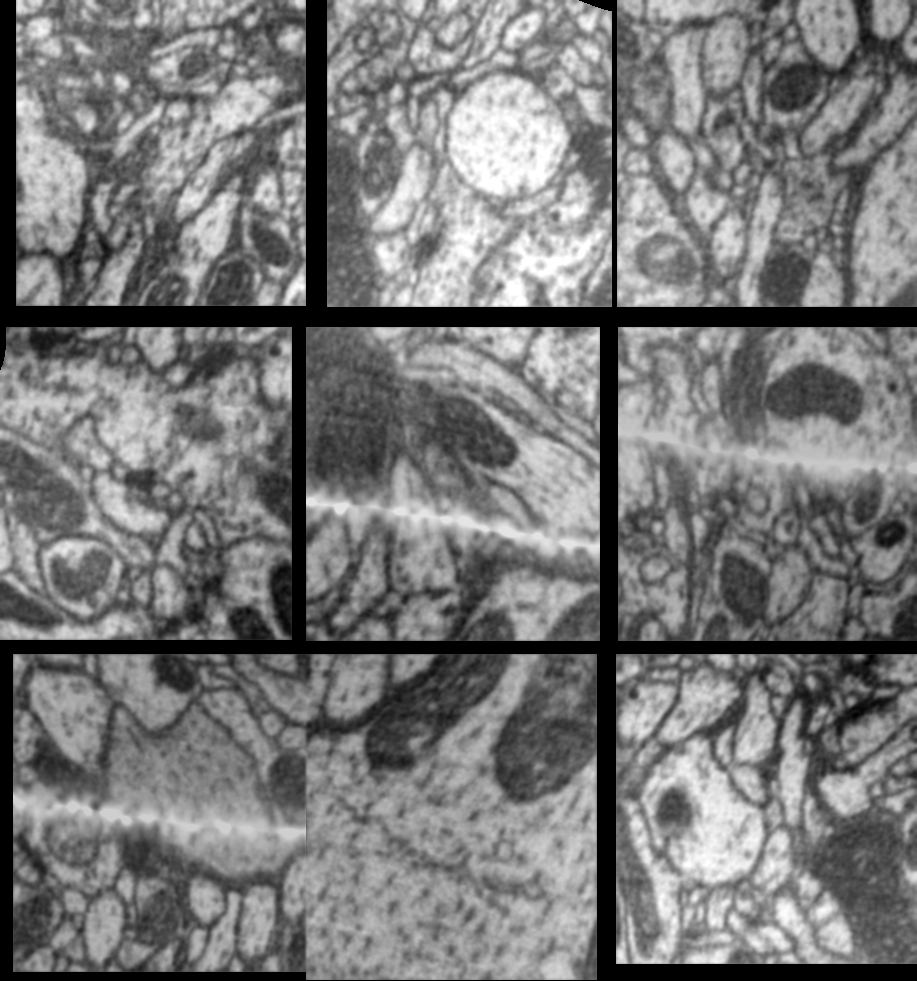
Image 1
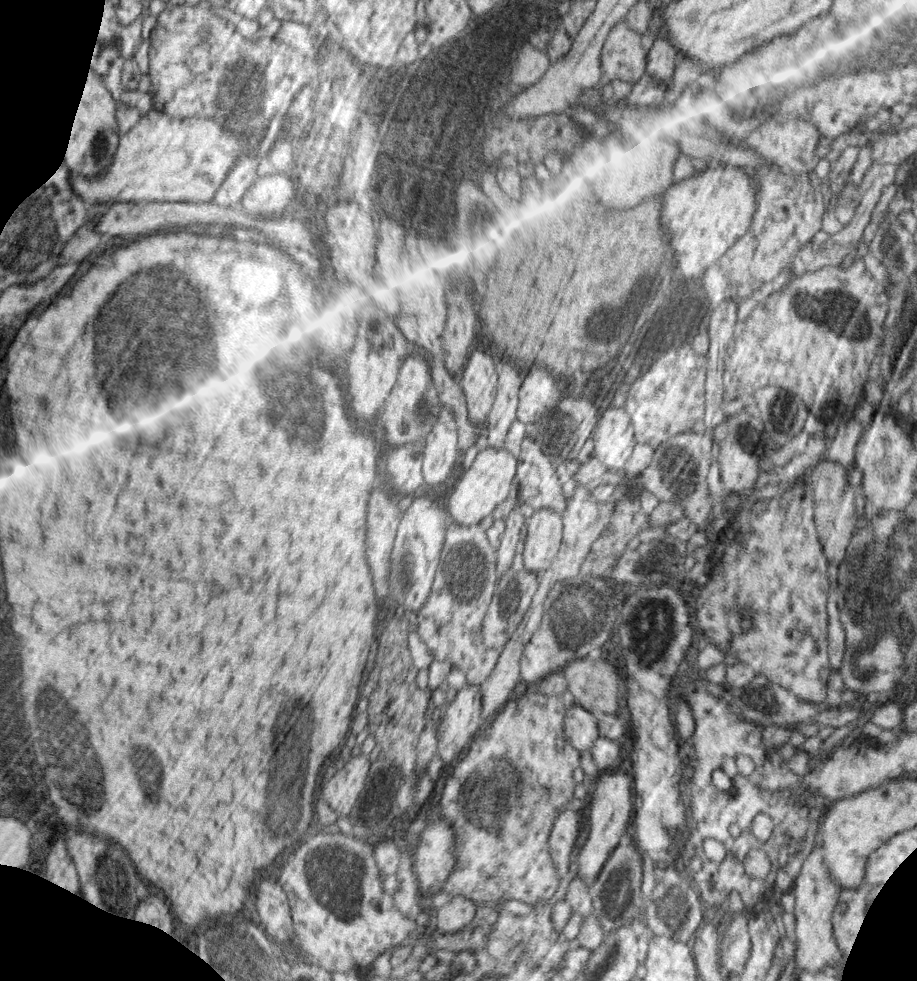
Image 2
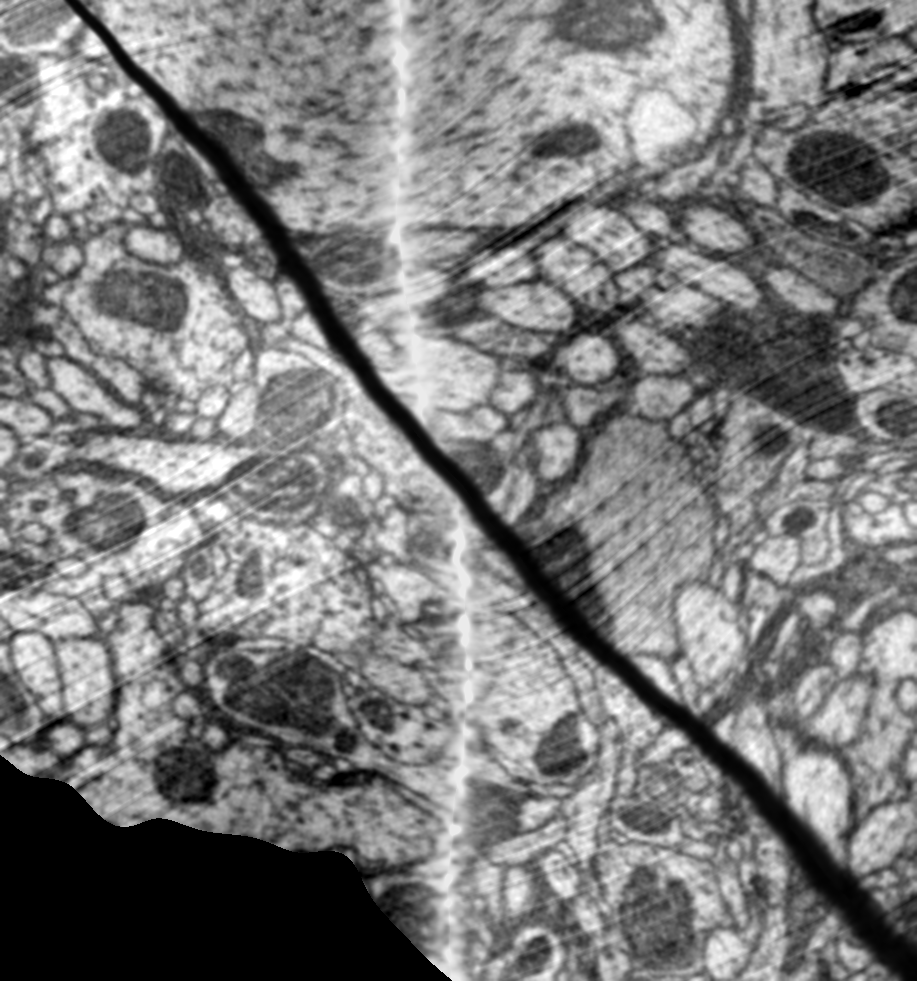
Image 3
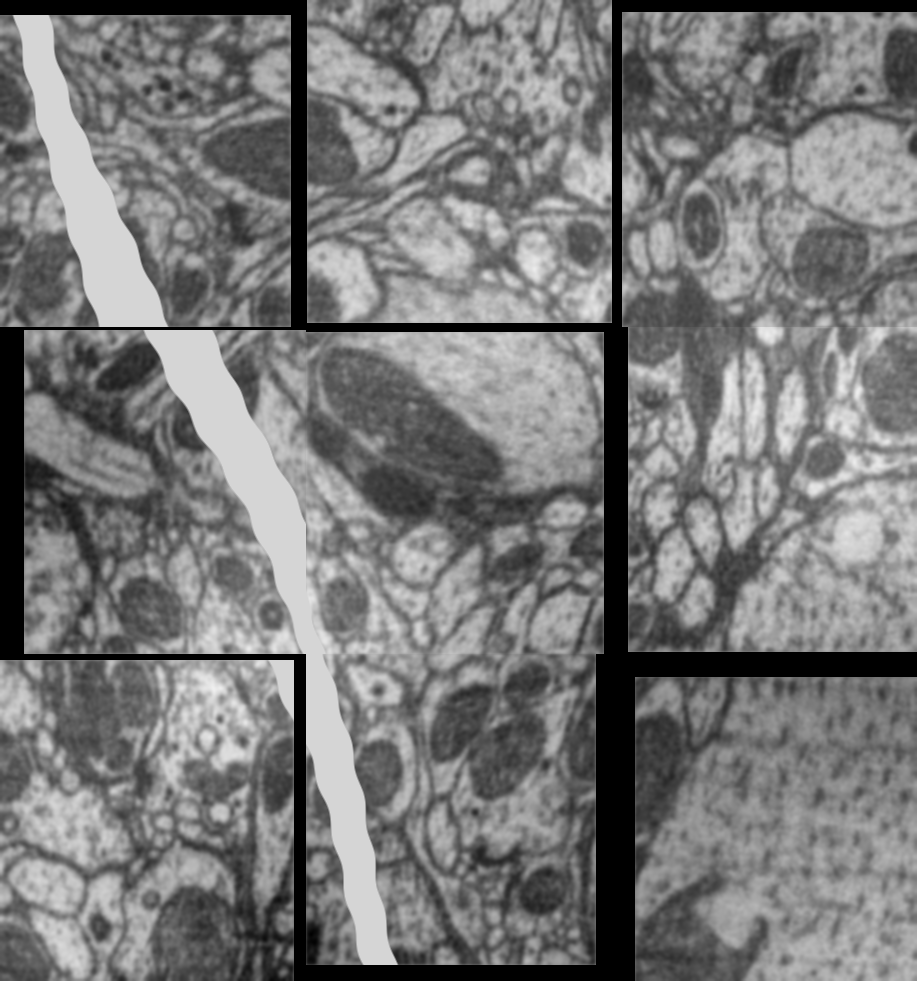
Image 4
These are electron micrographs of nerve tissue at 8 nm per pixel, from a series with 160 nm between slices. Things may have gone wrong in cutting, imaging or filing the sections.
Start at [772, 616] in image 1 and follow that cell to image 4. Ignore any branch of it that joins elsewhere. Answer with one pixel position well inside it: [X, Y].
[185, 576]

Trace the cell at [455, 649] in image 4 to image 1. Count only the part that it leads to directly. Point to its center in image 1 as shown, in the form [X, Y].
[727, 50]

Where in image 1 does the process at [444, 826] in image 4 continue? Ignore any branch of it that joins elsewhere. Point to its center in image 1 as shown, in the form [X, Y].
[728, 244]

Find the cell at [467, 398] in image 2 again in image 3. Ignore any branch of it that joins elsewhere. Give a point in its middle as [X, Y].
[587, 358]

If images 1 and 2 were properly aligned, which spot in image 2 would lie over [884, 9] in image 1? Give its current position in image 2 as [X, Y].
[436, 476]

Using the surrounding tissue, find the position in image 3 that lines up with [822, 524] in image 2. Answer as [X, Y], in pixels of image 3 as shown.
[355, 655]

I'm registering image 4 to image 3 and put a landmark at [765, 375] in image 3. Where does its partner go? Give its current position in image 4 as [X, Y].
[702, 360]

